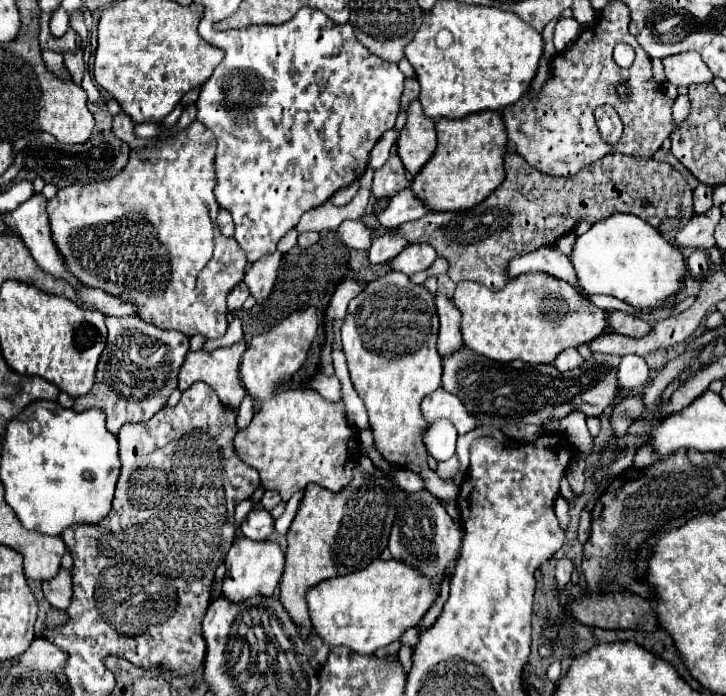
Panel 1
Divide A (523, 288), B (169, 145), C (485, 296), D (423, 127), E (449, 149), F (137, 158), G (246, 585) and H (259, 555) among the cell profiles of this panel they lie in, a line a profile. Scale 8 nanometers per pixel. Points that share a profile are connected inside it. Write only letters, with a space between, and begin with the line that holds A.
A C
B F
D
E
G H

